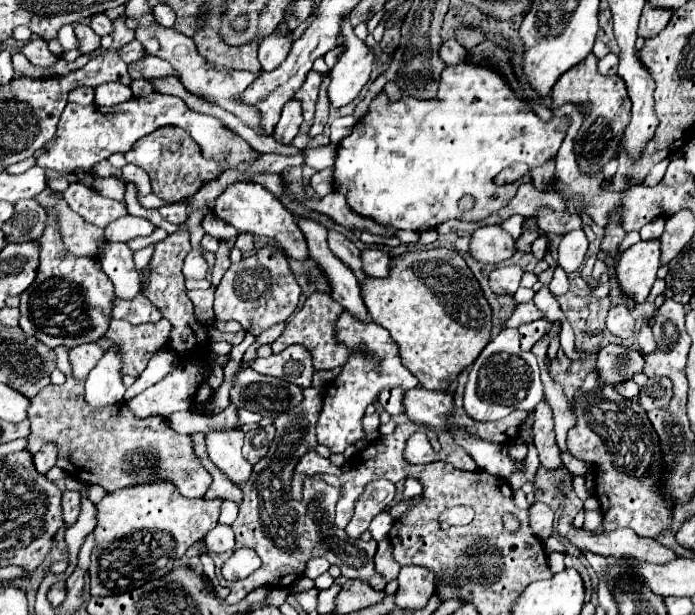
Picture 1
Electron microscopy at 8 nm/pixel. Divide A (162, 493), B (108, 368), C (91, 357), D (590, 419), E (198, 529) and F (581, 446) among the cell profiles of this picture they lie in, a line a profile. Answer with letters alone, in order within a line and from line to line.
A E
B
C
D F

